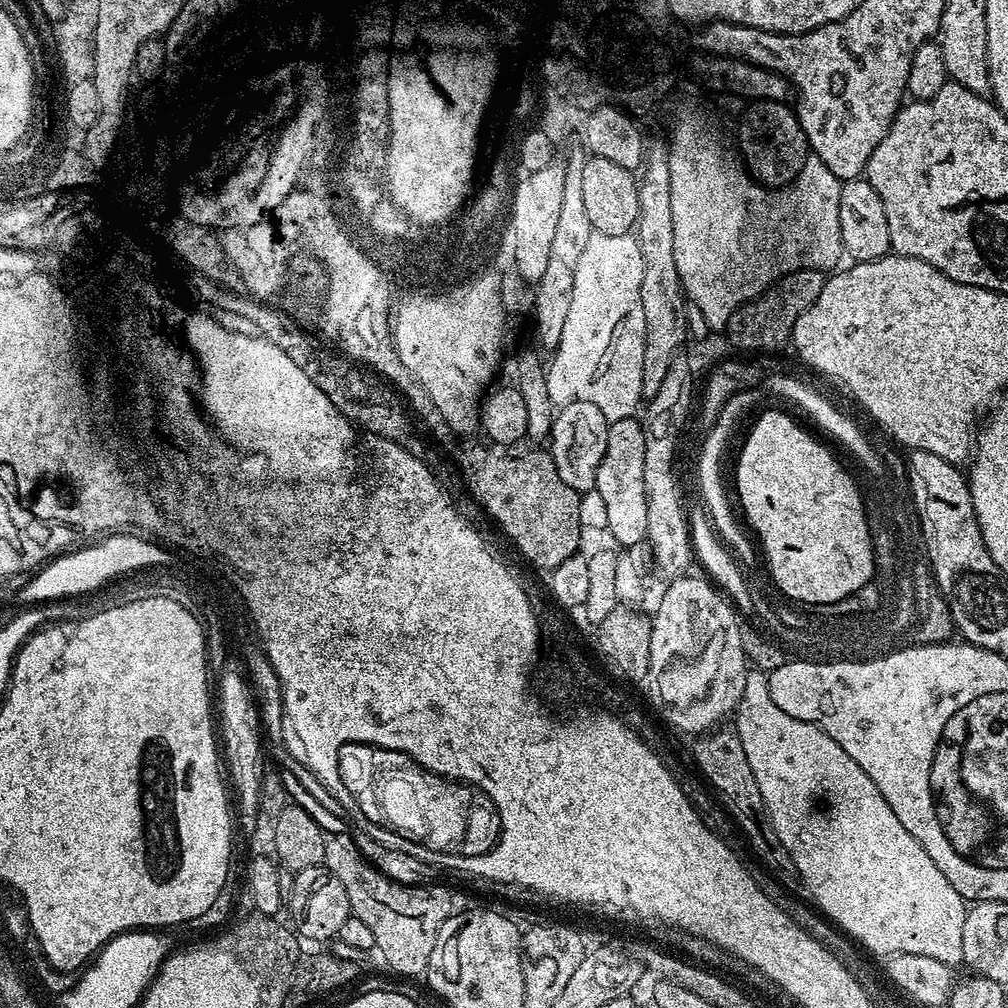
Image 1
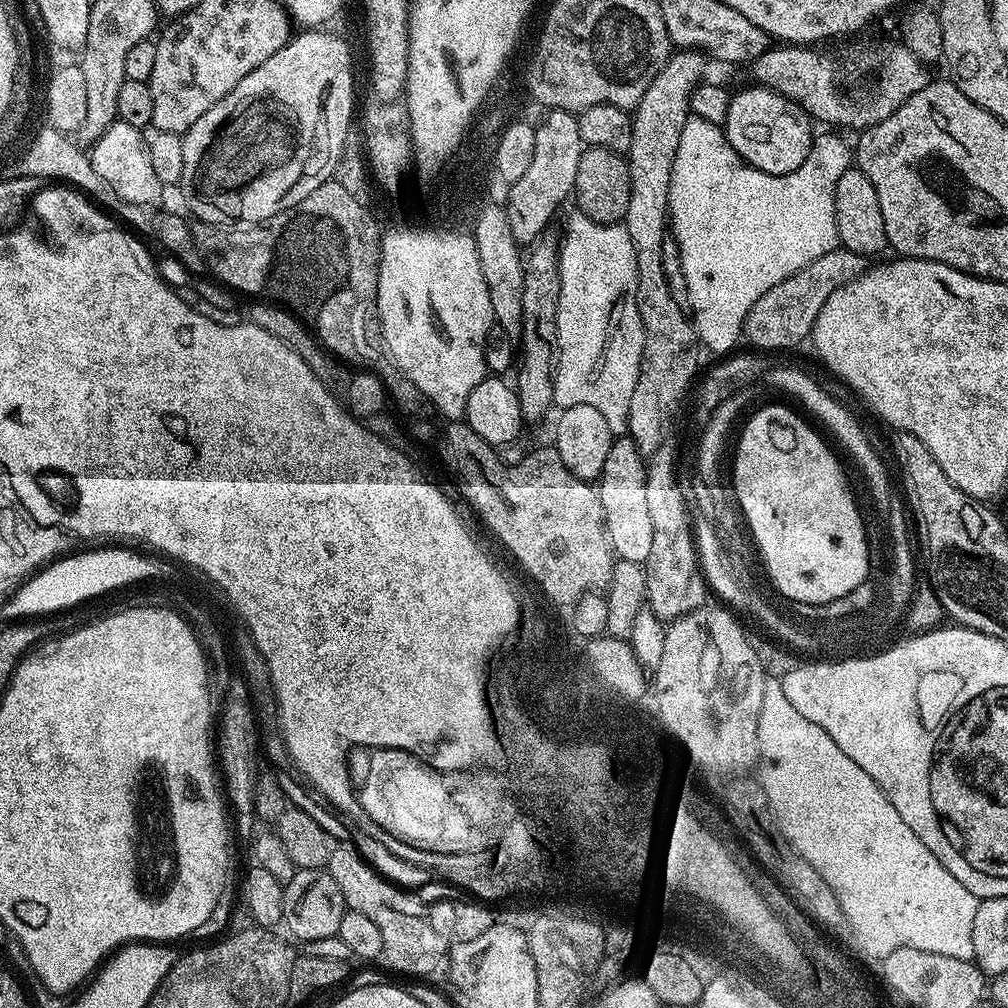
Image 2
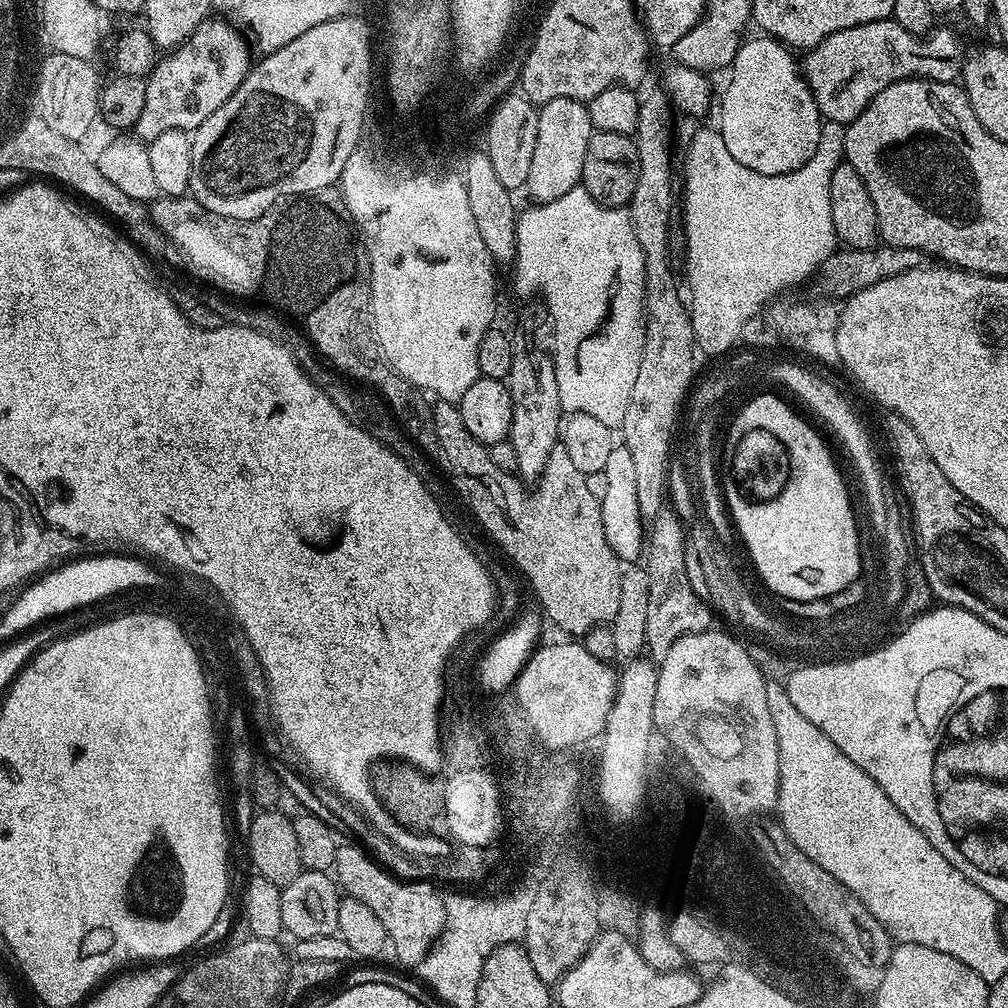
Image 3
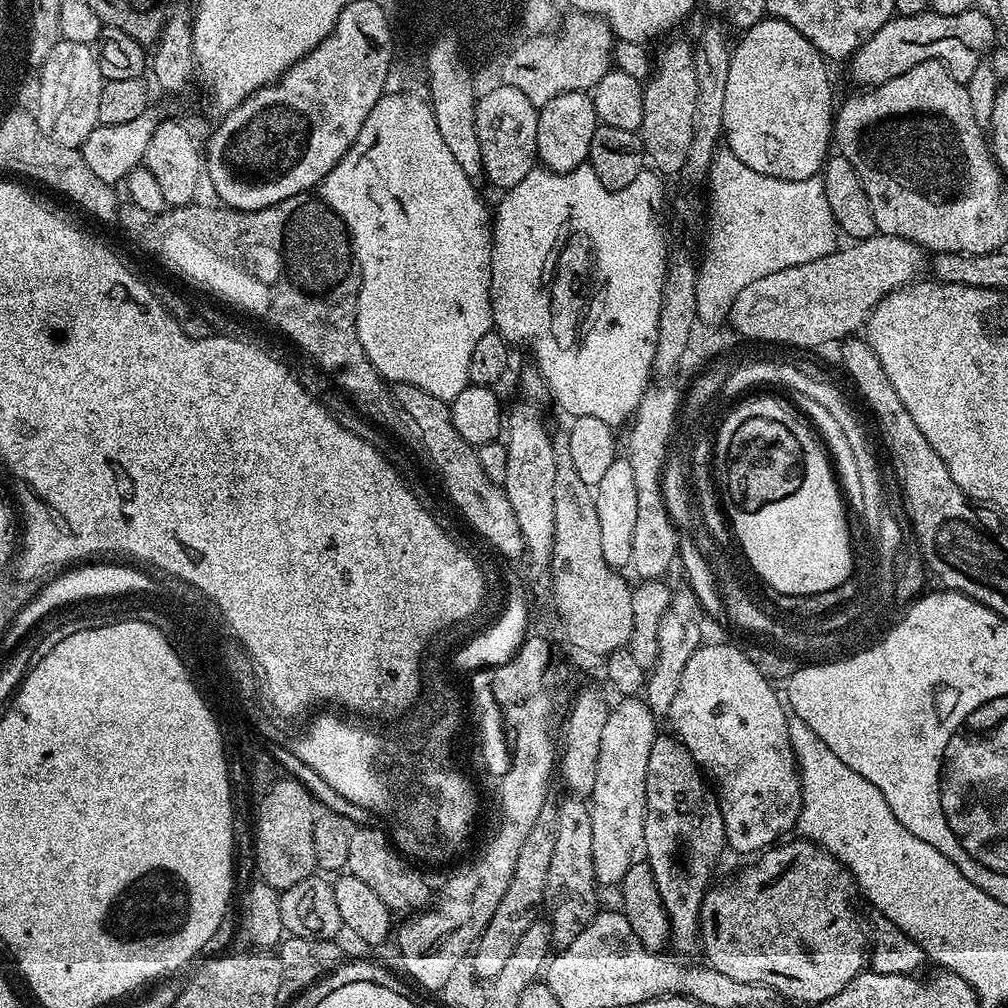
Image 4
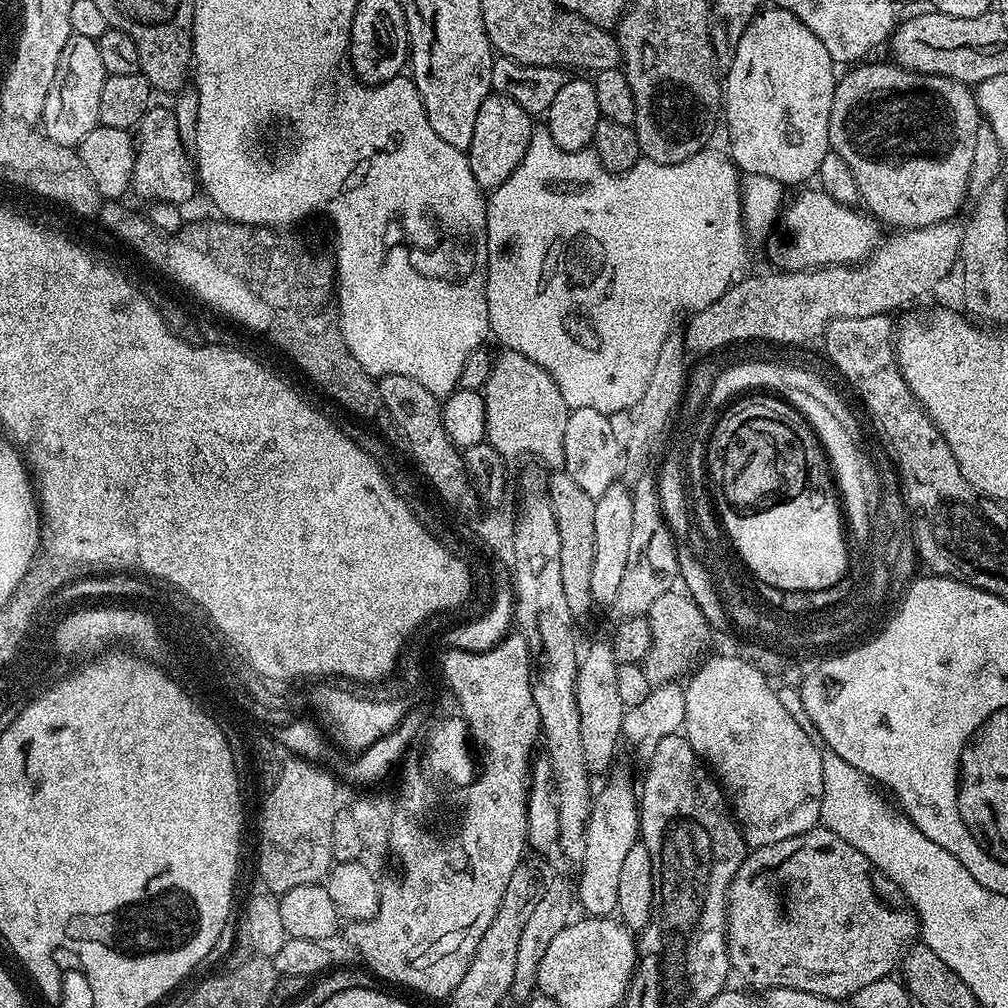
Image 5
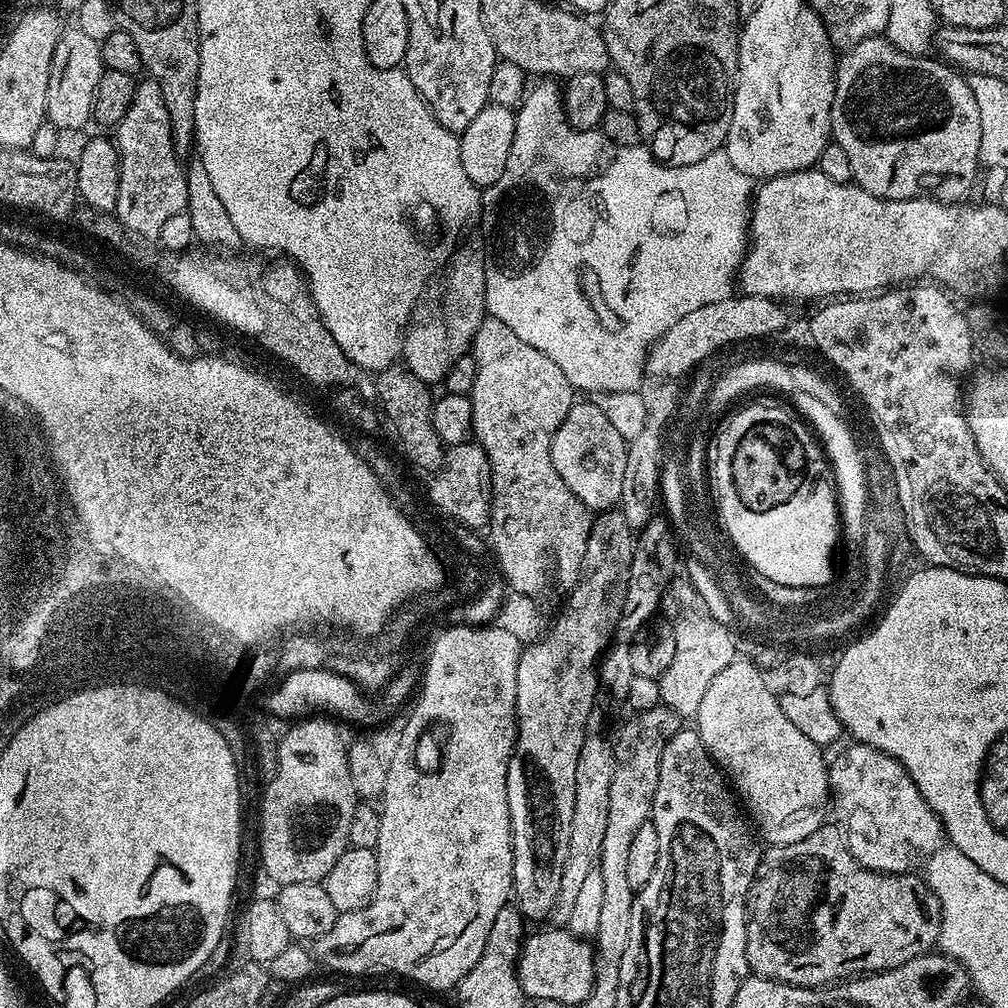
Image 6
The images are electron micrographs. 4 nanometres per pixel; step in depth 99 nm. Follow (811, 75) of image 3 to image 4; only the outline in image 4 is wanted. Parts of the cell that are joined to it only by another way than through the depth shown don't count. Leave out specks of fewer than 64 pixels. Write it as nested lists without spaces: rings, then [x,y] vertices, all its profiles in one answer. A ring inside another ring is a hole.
[[[981,10],[963,12],[957,16],[934,11],[919,12],[913,16],[893,15],[873,36],[860,47],[847,65],[852,80],[860,86],[875,86],[906,74],[914,66],[927,60],[938,60],[950,75],[965,85],[978,67],[978,62],[996,47],[998,24]]]

